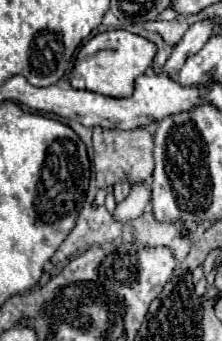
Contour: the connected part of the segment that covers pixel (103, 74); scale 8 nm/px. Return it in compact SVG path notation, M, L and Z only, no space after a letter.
M128 31L98 33L78 51L68 81L74 89L86 89L108 97L128 97L134 89L134 79L140 77L150 67L154 55L156 45L140 35Z

